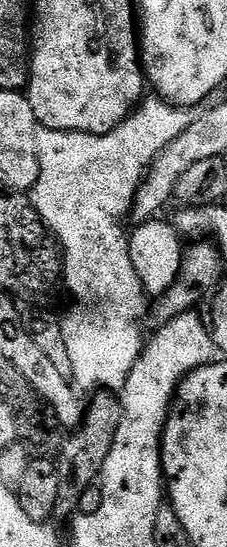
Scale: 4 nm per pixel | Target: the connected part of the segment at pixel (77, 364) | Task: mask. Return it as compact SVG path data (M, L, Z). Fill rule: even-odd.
M160 97L142 98L137 104L132 115L125 119L115 129L111 129L105 135L88 135L87 133L79 133L78 131L56 131L50 127L41 127L35 137L35 145L37 146L37 156L39 157L39 177L35 181L31 192L31 202L33 208L37 210L37 215L45 226L49 228L54 239L57 240L60 250L63 252L63 287L69 290L69 308L65 311L65 316L60 316L61 332L63 333L63 345L67 345L67 357L71 361L72 382L76 384L82 392L96 393L102 389L113 393L124 387L127 377L131 373L131 369L135 369L135 361L139 361L141 356L141 348L143 346L143 335L141 339L141 318L147 315L147 296L143 285L139 281L139 277L135 273L135 265L131 265L131 253L129 252L129 235L127 234L127 220L130 218L130 211L133 205L133 199L136 197L137 190L144 182L146 175L154 161L159 158L160 154L189 125L194 121L195 115L188 107L175 107L172 103L168 103L166 99Z

